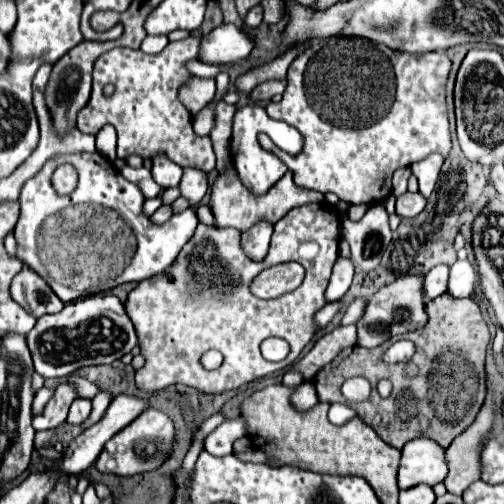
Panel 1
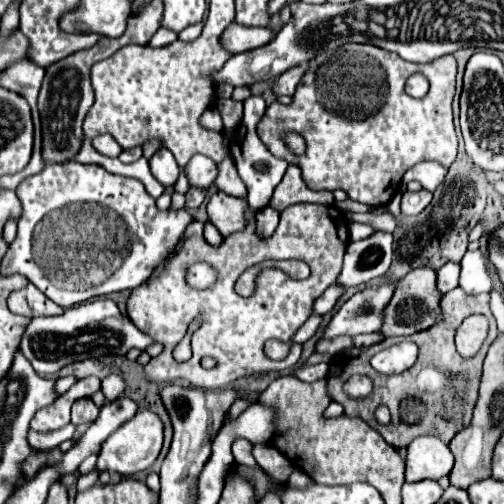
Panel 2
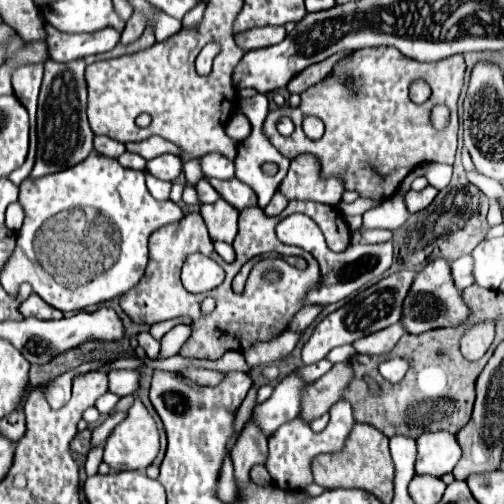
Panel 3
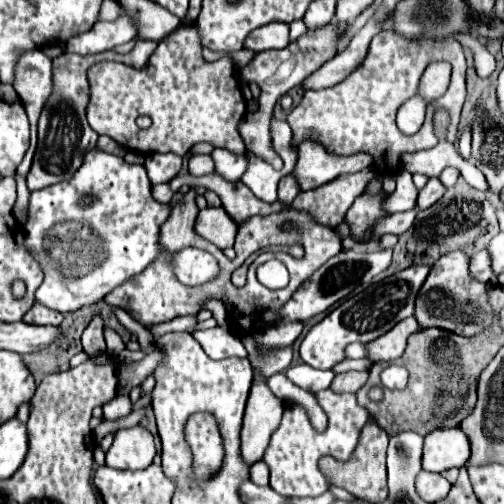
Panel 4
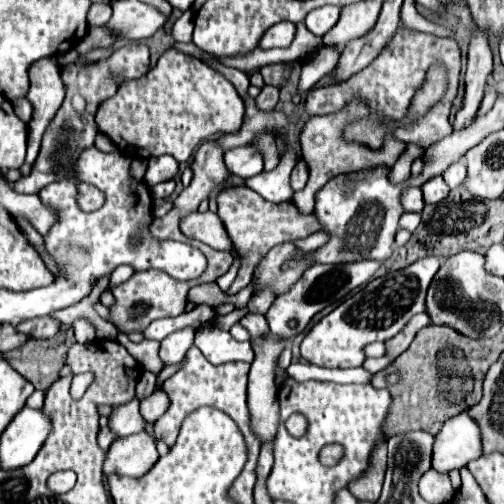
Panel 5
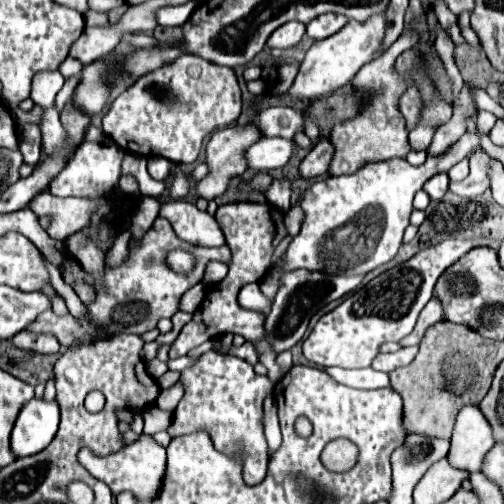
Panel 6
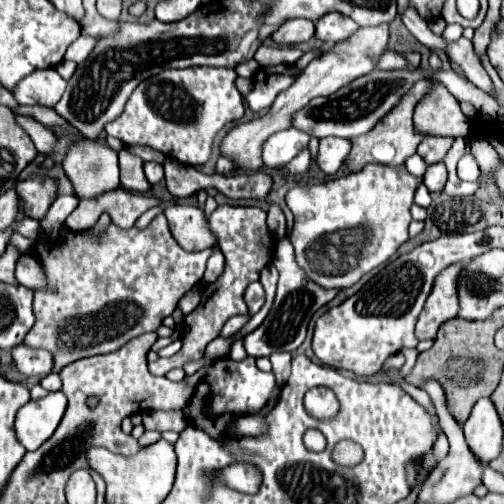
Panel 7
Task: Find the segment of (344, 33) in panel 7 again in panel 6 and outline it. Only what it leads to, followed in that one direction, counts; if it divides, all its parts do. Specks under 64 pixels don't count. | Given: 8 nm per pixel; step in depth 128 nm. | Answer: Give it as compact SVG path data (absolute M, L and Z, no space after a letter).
M320 14L316 20L312 20L312 24L306 26L306 34L314 40L324 40L336 32L340 32L340 28L344 28L348 22L346 16L340 14Z

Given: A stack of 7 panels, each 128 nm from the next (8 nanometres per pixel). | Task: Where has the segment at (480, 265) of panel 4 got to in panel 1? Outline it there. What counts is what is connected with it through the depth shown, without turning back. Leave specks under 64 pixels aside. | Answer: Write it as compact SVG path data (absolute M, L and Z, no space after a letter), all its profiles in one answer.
M434 266L424 276L424 290L428 298L436 298L448 290L448 266Z

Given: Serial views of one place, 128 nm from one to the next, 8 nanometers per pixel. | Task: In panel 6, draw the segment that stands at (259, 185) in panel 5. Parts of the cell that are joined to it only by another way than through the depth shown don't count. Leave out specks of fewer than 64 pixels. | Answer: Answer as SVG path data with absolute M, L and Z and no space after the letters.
M282 178L282 180L274 180L266 192L266 200L270 206L278 208L280 212L288 212L290 210L290 180Z

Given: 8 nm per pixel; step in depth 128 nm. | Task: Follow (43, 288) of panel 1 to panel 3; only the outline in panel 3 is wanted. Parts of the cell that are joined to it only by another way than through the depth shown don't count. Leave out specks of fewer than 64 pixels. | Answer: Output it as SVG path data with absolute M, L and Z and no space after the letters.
M32 294L28 300L22 302L20 312L22 312L22 316L26 316L26 318L32 316L32 318L38 318L38 320L58 320L58 318L64 316L60 310L48 306L48 304L46 304L40 296L36 296L36 294Z

